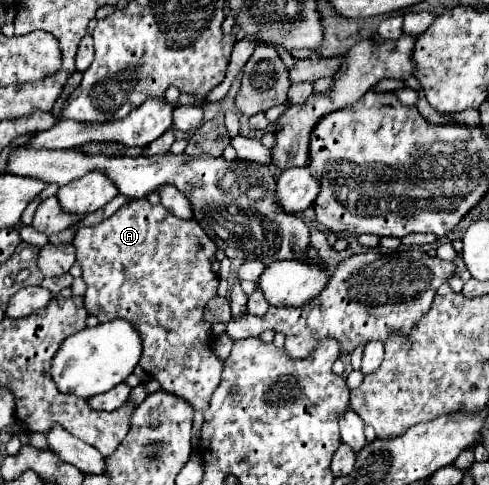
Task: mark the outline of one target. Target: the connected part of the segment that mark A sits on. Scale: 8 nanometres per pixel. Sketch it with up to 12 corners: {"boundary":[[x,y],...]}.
{"boundary":[[129,201],[73,247],[87,313],[205,413],[225,367],[203,307],[217,249]]}

